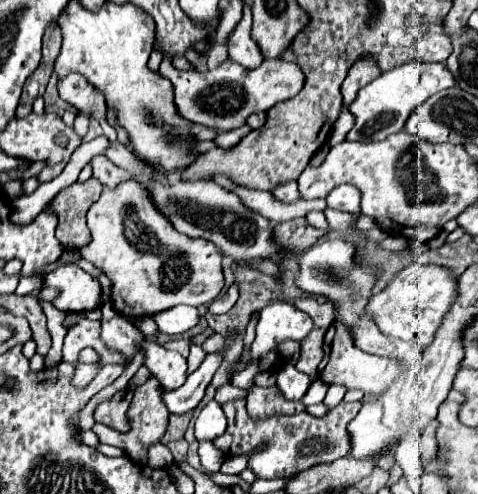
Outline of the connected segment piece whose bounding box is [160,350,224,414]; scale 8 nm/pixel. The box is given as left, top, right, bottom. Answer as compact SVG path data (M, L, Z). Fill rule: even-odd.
M224 350L210 352L210 354L206 354L206 358L198 366L198 370L194 370L180 388L164 390L164 386L160 386L160 394L164 398L166 408L172 414L186 414L192 408L196 408L198 402L204 398L206 386L210 384L212 376L218 370L218 366L222 364L222 360L224 360Z

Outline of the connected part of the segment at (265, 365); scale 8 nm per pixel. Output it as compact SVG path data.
M274 302L274 304L268 304L268 306L260 312L260 322L258 322L258 326L256 326L256 338L254 338L254 342L252 342L252 344L244 350L244 354L242 354L242 364L244 364L244 368L238 370L238 372L232 376L230 382L232 382L234 386L238 386L238 388L252 388L256 374L266 372L266 370L270 370L270 368L274 368L274 366L276 366L276 370L282 370L284 364L286 364L286 360L284 360L284 356L282 356L282 352L280 352L280 344L286 342L286 340L300 342L300 340L304 340L312 330L314 330L312 318L310 318L306 312L294 308L290 302Z

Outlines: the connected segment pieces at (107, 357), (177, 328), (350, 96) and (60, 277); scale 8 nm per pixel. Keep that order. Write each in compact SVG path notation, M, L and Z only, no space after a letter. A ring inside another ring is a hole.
M84 319L84 322L74 326L64 338L62 359L68 360L70 364L76 364L78 355L84 348L94 348L100 355L102 365L106 365L104 362L108 362L108 364L122 362L120 354L114 354L106 348L100 338L100 332L101 322L96 322L96 320Z
M174 306L168 310L162 310L152 316L164 334L182 334L198 324L198 310L194 306Z
M362 58L360 62L356 62L352 66L352 70L348 70L348 76L342 84L342 98L344 104L352 104L356 100L356 94L362 86L366 86L368 82L372 82L374 78L378 78L382 74L380 66L376 66L374 60L370 58Z
M76 264L56 268L44 284L60 290L54 306L62 312L90 312L102 306L102 284Z

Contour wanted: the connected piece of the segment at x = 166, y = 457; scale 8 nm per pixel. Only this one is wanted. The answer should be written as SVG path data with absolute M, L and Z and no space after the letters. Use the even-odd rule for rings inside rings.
M152 444L148 450L148 466L150 468L166 468L172 466L172 454L164 444Z

